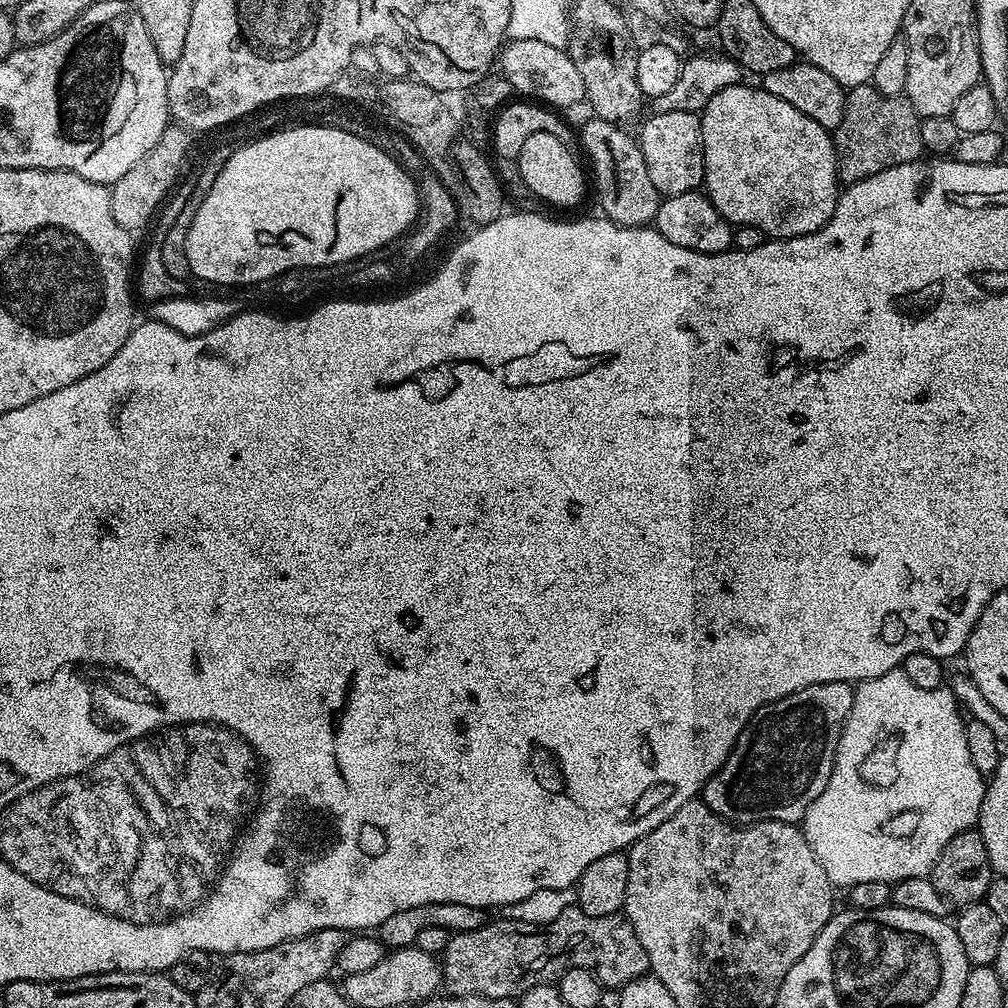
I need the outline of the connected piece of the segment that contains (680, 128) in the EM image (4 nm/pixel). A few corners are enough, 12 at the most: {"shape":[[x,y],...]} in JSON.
{"shape":[[653,111],[638,143],[661,197],[704,183],[700,116]]}

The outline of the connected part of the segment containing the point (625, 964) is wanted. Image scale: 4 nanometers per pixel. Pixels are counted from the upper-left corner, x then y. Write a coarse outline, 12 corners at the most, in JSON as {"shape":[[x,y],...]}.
{"shape":[[623,915],[497,918],[442,953],[453,996],[516,1000],[571,968],[649,971]]}

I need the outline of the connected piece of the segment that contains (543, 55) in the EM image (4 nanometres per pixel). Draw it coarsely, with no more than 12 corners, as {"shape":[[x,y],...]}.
{"shape":[[508,40],[498,68],[513,93],[561,110],[585,99],[565,49]]}

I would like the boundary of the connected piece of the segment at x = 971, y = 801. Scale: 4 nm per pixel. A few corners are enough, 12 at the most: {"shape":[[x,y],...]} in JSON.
{"shape":[[861,680],[802,821],[834,886],[928,876],[986,780],[951,687]]}

